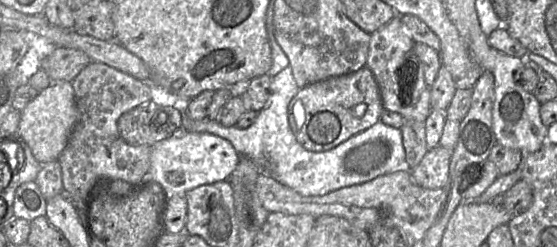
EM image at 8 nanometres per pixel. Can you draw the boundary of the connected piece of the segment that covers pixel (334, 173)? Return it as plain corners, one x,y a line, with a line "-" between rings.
289,65
273,77
271,96
250,127
246,129
238,126
226,127
218,120
210,120
208,117
201,121
192,120
187,116
184,105
182,130
207,132
230,141
240,156
252,160
262,172
303,196
323,196
397,170
409,170
403,169
406,165
406,157
401,130
388,126
382,121
329,151
306,150
294,136
288,118
289,104
299,89

